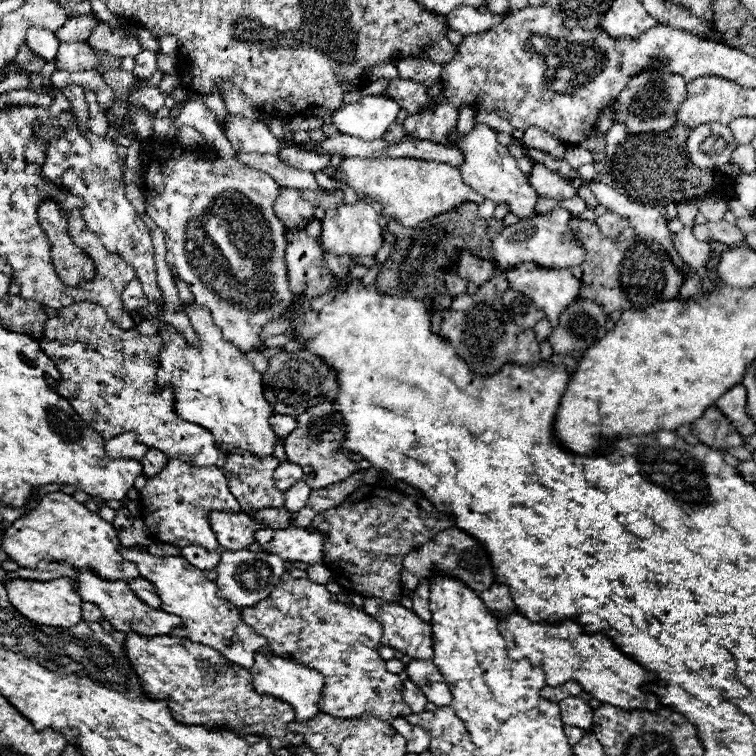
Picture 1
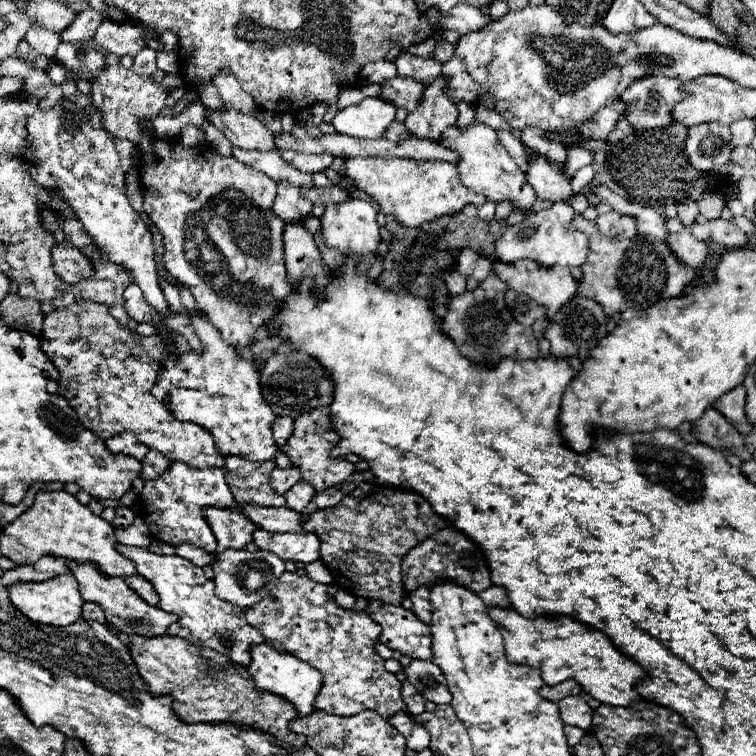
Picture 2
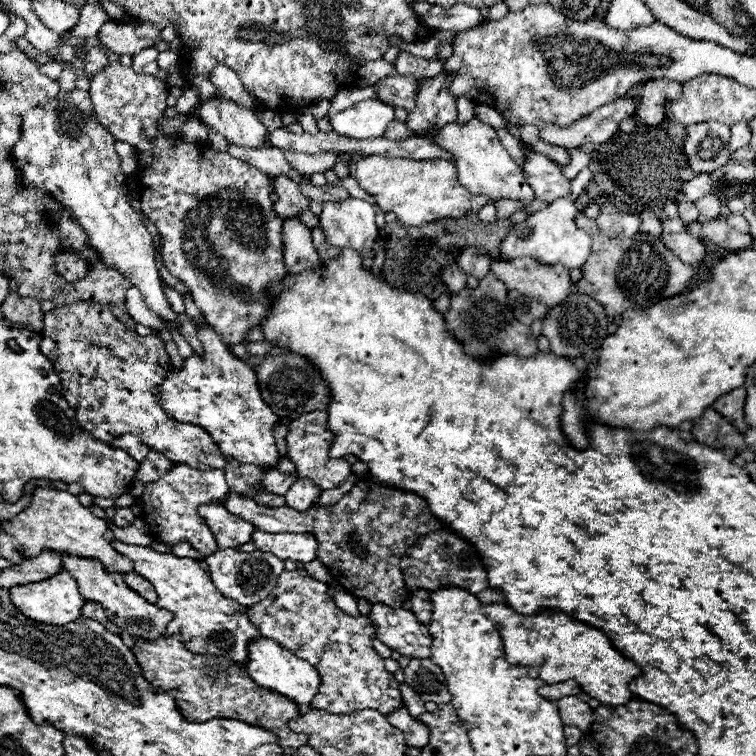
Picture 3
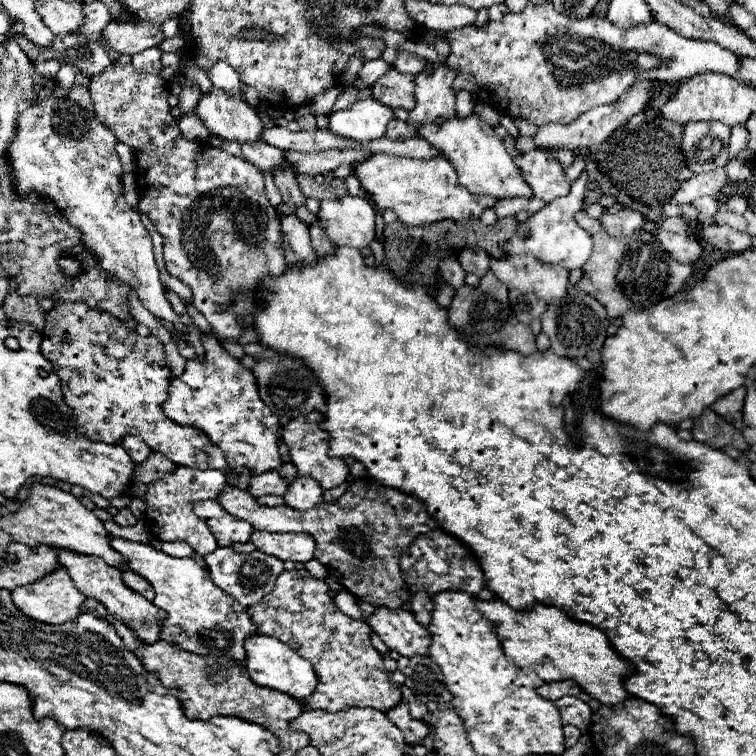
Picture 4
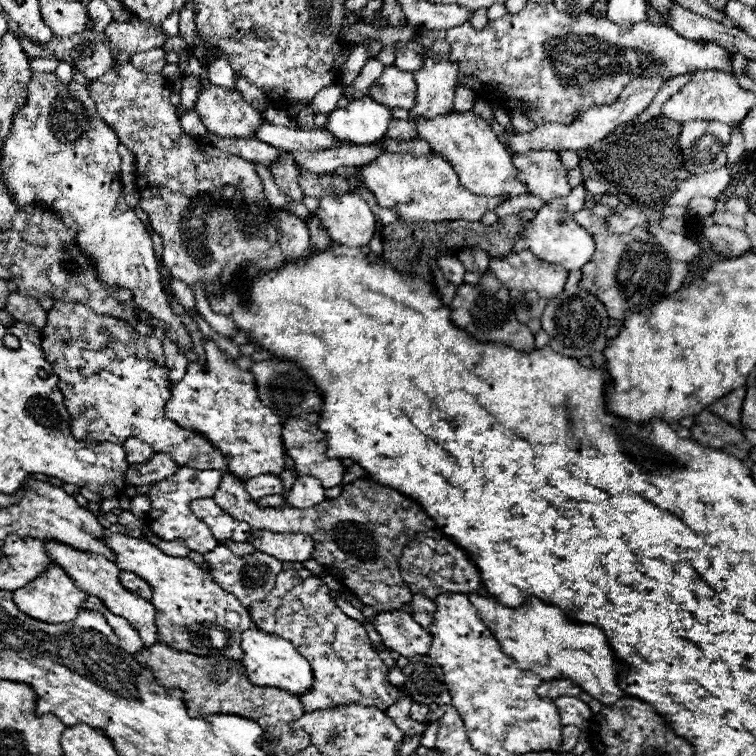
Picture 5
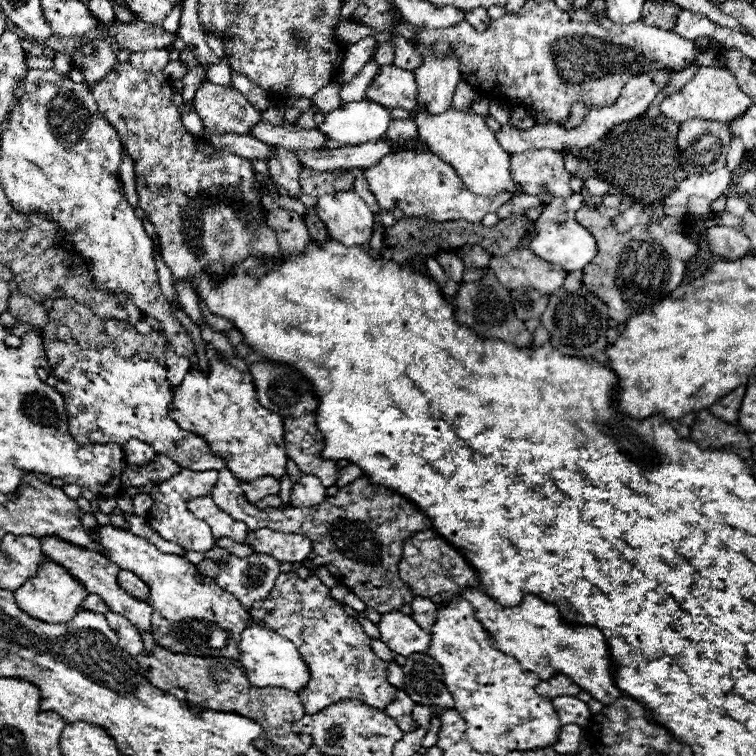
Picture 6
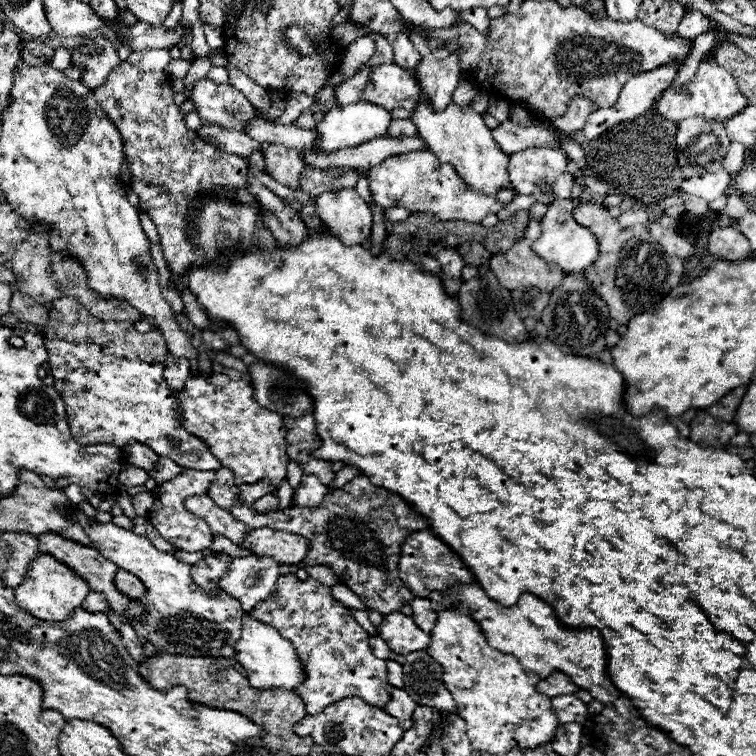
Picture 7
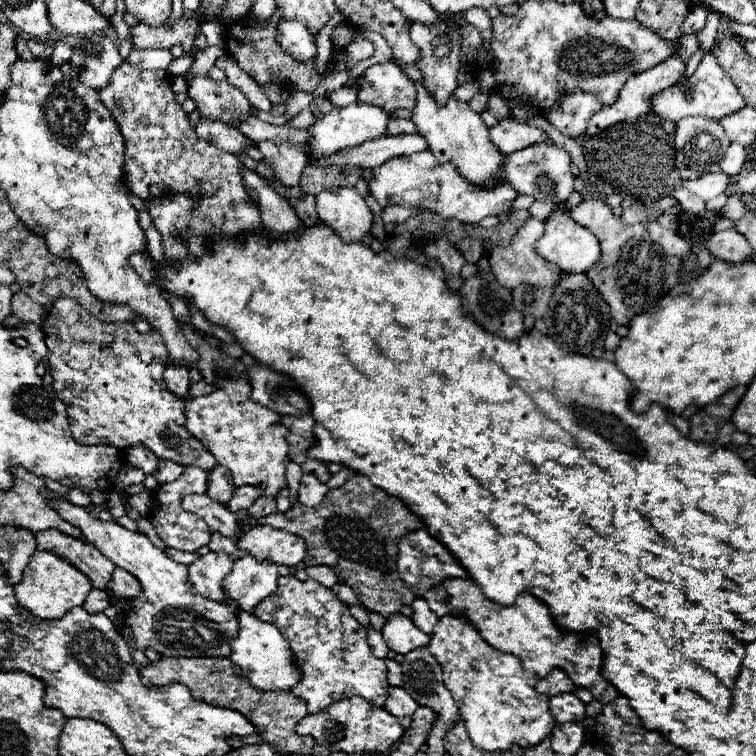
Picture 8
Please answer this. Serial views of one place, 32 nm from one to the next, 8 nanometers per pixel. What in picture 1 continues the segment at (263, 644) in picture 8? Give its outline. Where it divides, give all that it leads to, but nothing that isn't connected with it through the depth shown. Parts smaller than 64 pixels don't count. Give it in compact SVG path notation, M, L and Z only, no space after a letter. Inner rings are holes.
M262 650L256 652L254 656L254 664L248 670L254 678L254 688L260 694L270 694L274 698L280 698L282 702L292 704L292 708L296 710L296 720L310 720L314 714L320 712L318 698L320 692L324 688L324 676L320 672L316 672L314 668L308 668L304 664L300 664L296 658L290 656L278 656L278 654L270 654L266 656Z

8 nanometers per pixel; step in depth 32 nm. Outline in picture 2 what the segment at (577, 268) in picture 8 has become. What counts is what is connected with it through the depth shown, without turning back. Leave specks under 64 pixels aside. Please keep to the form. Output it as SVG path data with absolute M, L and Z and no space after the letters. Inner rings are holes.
M584 166L584 168L580 168L580 170L576 172L576 176L570 180L574 194L580 194L580 190L582 190L584 186L588 186L588 184L592 182L592 178L594 178L594 170L592 170L592 166ZM556 200L552 208L542 212L530 214L522 222L510 226L504 236L496 242L496 258L500 262L516 262L520 258L536 260L544 266L566 266L566 268L580 268L588 258L588 236L572 226L576 212L566 204L566 200Z

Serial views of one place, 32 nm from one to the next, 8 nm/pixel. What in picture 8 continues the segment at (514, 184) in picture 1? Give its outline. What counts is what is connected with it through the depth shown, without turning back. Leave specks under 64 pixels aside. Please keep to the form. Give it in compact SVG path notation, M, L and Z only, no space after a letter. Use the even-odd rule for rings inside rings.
M416 82L416 88L418 88L416 90L418 100L416 100L416 106L412 108L412 120L416 120L418 134L426 138L428 150L440 162L448 162L448 160L454 162L454 166L462 172L462 176L472 184L490 186L496 178L506 180L504 174L500 172L500 162L504 162L504 156L494 148L488 136L488 126L480 120L480 114L470 110L466 102L456 100L454 94L448 98L446 106L440 108L422 82Z

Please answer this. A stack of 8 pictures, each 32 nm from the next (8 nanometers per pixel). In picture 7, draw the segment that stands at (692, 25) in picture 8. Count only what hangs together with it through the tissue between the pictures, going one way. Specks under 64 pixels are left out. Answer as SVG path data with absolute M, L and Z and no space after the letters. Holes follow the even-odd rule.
M700 10L686 12L684 20L678 26L678 34L684 38L696 38L698 34L708 30L708 18Z

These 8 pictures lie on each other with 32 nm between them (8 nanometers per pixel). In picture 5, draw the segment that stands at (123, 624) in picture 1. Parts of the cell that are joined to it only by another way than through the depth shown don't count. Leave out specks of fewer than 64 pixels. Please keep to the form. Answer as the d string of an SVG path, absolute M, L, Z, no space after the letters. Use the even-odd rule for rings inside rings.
M48 540L48 544L44 544L44 546L46 546L48 556L54 556L54 562L58 566L62 566L88 596L98 596L112 614L126 618L138 630L138 634L144 642L144 648L150 648L152 644L156 644L156 626L154 626L156 608L148 600L122 588L122 584L118 580L120 568L116 564L112 564L112 562L104 560L104 556L96 556L92 552L76 552L76 548L68 548L66 544L52 544L52 540Z

